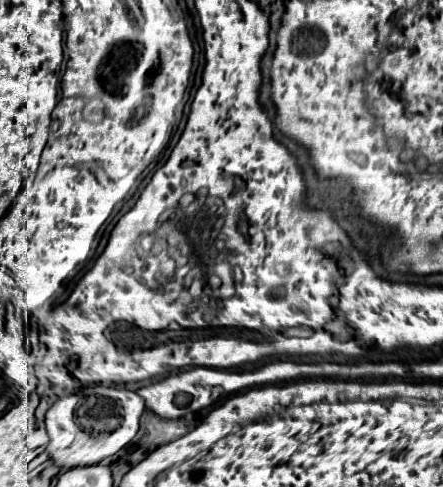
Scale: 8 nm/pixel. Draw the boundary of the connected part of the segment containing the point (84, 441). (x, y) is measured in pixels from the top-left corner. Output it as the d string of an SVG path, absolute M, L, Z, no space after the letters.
M91 386L77 394L59 398L45 414L45 426L49 434L47 454L51 462L61 470L97 464L103 458L117 454L127 442L133 440L139 430L139 418L143 412L145 404L133 390L111 390L103 386Z

